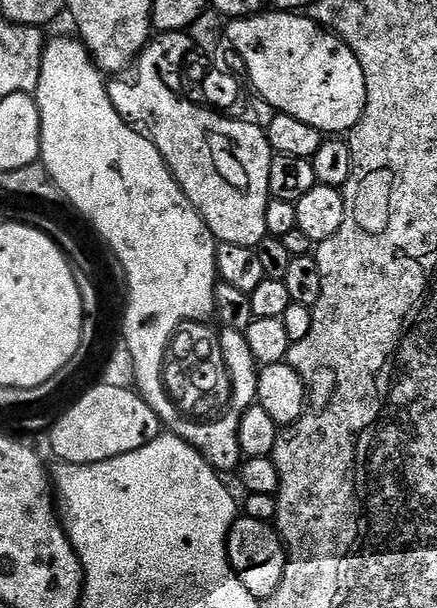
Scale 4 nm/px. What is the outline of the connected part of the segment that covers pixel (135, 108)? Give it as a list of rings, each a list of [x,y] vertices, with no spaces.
[[[183,31],[156,34],[139,52],[131,72],[107,83],[107,92],[122,119],[143,132],[159,150],[188,203],[205,220],[216,240],[254,248],[268,238],[265,209],[271,198],[271,143],[260,124],[258,127],[243,119],[231,119],[235,117],[179,99],[175,92],[179,79],[171,72],[171,63],[192,47],[190,34]]]

